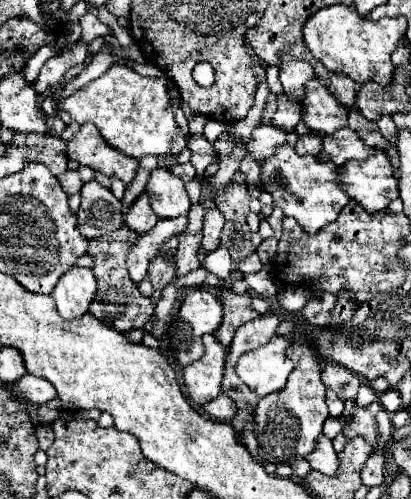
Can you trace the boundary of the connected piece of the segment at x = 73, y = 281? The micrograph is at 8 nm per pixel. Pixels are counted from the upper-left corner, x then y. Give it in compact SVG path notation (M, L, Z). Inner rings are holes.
M74 266L68 270L52 290L52 298L62 318L80 318L88 312L90 302L96 294L96 278L90 268Z

